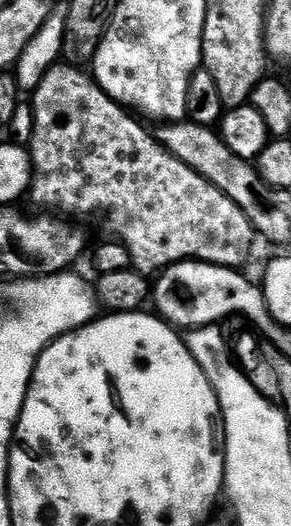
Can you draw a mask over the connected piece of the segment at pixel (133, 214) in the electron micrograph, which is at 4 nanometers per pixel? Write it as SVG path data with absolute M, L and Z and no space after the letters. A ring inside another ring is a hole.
M59 63L53 65L44 75L44 79L40 79L38 88L33 90L32 104L34 107L34 134L28 146L30 151L30 161L34 164L34 180L30 182L29 200L34 200L38 205L51 205L51 210L62 211L58 209L67 209L70 213L107 213L111 217L110 225L115 229L117 240L126 246L126 250L130 253L130 260L133 268L139 273L147 275L157 274L166 268L167 265L175 265L178 261L207 261L213 265L229 265L231 267L242 267L242 264L250 257L250 248L256 242L256 234L249 219L244 215L244 211L240 211L240 207L236 207L236 203L232 203L232 199L228 199L228 195L224 195L224 191L220 191L212 183L208 183L208 179L204 179L199 173L194 173L192 167L188 167L184 163L180 163L180 159L176 159L167 151L163 145L158 142L157 136L153 132L149 133L143 122L137 116L131 115L117 101L112 100L109 95L99 87L97 81L89 72L83 71L81 68L75 67L69 63Z

